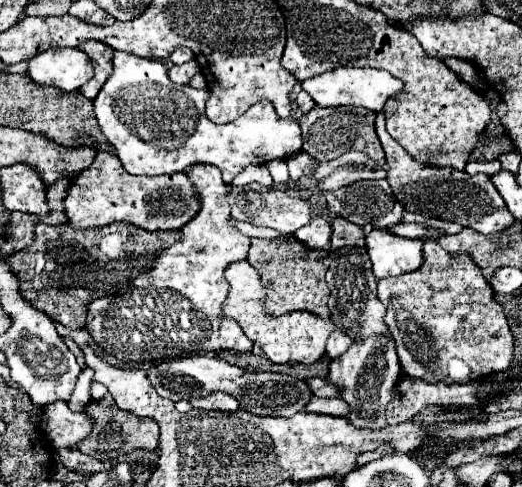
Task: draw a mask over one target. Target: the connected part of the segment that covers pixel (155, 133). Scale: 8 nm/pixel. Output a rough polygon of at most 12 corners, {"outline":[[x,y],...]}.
{"outline":[[115,51],[93,99],[131,175],[251,163],[301,151],[271,101],[205,117],[207,89]]}

